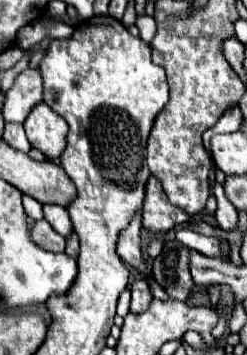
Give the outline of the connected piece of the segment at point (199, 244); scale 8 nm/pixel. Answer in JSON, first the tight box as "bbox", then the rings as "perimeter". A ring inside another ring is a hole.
{"bbox":[177,227,221,257],"perimeter":[[[181,227],[177,231],[177,241],[181,241],[185,247],[189,249],[195,249],[203,255],[215,255],[215,257],[221,257],[221,249],[219,249],[219,239],[217,237],[207,237],[207,235],[201,235],[201,233],[195,233],[187,227]]]}

